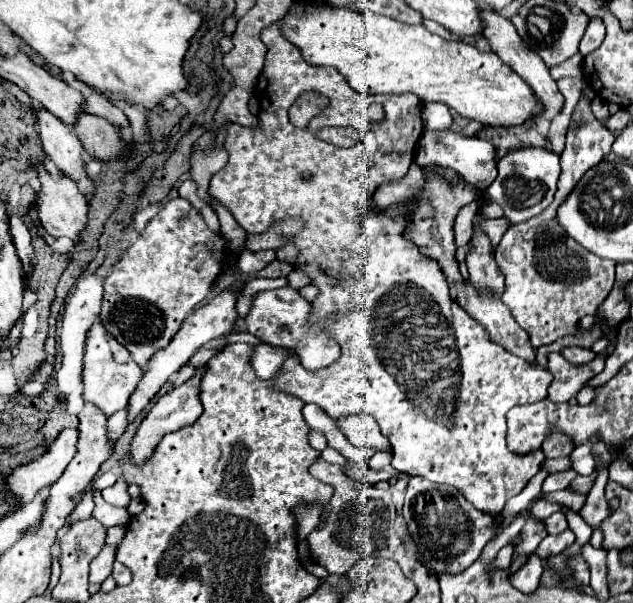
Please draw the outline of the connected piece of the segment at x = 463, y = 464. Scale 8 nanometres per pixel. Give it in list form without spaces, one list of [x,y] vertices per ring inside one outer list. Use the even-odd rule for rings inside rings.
[[[273,23],[269,27],[265,27],[261,31],[261,39],[263,43],[267,45],[267,57],[265,57],[265,67],[259,75],[259,81],[257,81],[257,91],[255,91],[255,97],[261,105],[259,109],[259,127],[257,129],[245,129],[241,125],[231,125],[229,131],[227,131],[227,139],[225,139],[225,149],[229,153],[229,163],[211,177],[211,183],[209,183],[209,193],[213,199],[217,199],[225,209],[231,211],[231,215],[235,217],[235,221],[239,223],[239,227],[243,227],[247,233],[265,233],[271,225],[279,223],[279,221],[285,221],[285,219],[301,219],[305,223],[303,231],[299,231],[297,235],[291,237],[291,241],[287,245],[293,245],[297,247],[297,259],[293,263],[293,269],[299,269],[303,273],[307,273],[307,277],[311,279],[311,285],[319,287],[319,293],[317,297],[311,301],[311,313],[307,317],[307,325],[317,325],[325,335],[329,335],[331,339],[335,339],[341,347],[341,357],[325,367],[325,369],[315,369],[315,371],[309,371],[301,365],[295,349],[287,349],[287,359],[283,361],[281,369],[277,371],[275,377],[269,379],[271,387],[275,391],[283,391],[283,393],[289,393],[289,395],[295,395],[299,399],[303,399],[305,403],[315,403],[319,405],[331,419],[341,419],[341,417],[347,417],[347,415],[353,415],[353,413],[369,413],[375,417],[375,421],[379,423],[381,427],[381,433],[389,439],[391,447],[393,447],[393,467],[401,473],[407,473],[407,475],[421,475],[433,483],[439,483],[439,485],[451,485],[455,487],[457,491],[461,491],[479,511],[487,511],[487,513],[501,513],[507,499],[521,493],[521,489],[527,485],[527,481],[541,469],[541,463],[545,459],[543,451],[541,449],[535,449],[533,453],[525,453],[525,455],[515,455],[509,451],[507,447],[507,411],[515,405],[527,405],[527,403],[537,403],[541,399],[547,397],[547,387],[549,383],[553,381],[553,377],[543,369],[543,367],[529,367],[525,361],[521,361],[519,357],[507,353],[505,349],[501,349],[501,345],[495,345],[495,343],[489,343],[489,337],[485,333],[485,329],[473,321],[469,317],[469,313],[465,313],[465,309],[461,309],[461,305],[457,305],[457,301],[453,301],[451,297],[451,291],[445,283],[445,275],[441,273],[439,269],[439,263],[431,257],[425,257],[421,253],[421,249],[405,237],[405,231],[407,231],[407,215],[391,215],[387,209],[379,209],[379,207],[371,207],[369,203],[373,203],[373,195],[377,191],[377,187],[381,183],[389,183],[389,181],[397,181],[397,179],[403,179],[409,171],[409,165],[413,161],[413,155],[415,155],[415,145],[423,133],[423,121],[421,121],[421,101],[415,97],[415,95],[361,95],[357,93],[355,89],[349,87],[349,83],[345,81],[345,77],[337,71],[337,69],[331,69],[331,67],[313,67],[309,63],[303,61],[299,49],[295,45],[291,45],[281,33],[279,33],[279,25]],[[307,91],[319,91],[321,95],[325,95],[329,99],[327,107],[309,121],[309,125],[301,131],[297,127],[293,127],[289,123],[289,117],[287,117],[287,111],[289,107],[295,103],[295,99],[301,95],[301,93],[307,93]],[[371,103],[381,103],[383,105],[383,111],[385,111],[385,119],[383,121],[371,121],[367,117],[367,107]],[[321,127],[355,127],[359,131],[359,139],[353,147],[349,149],[339,149],[331,143],[325,143],[325,141],[317,141],[317,137],[313,135],[317,129]]]

